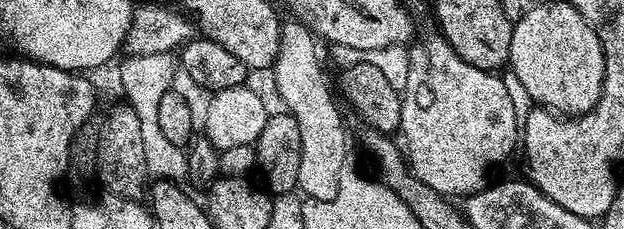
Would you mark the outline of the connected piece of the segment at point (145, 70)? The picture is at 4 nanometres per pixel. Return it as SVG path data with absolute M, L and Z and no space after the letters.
M162 52L152 56L137 56L132 64L123 72L123 92L126 103L137 110L137 118L141 118L141 142L145 145L145 166L148 173L155 178L170 178L175 182L188 178L188 153L182 147L169 142L161 132L158 115L161 98L172 91L174 76L177 71L177 60L172 53Z

